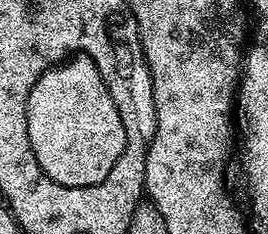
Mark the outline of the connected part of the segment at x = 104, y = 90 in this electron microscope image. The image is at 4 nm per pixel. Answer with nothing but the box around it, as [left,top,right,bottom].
[26,56,126,188]

